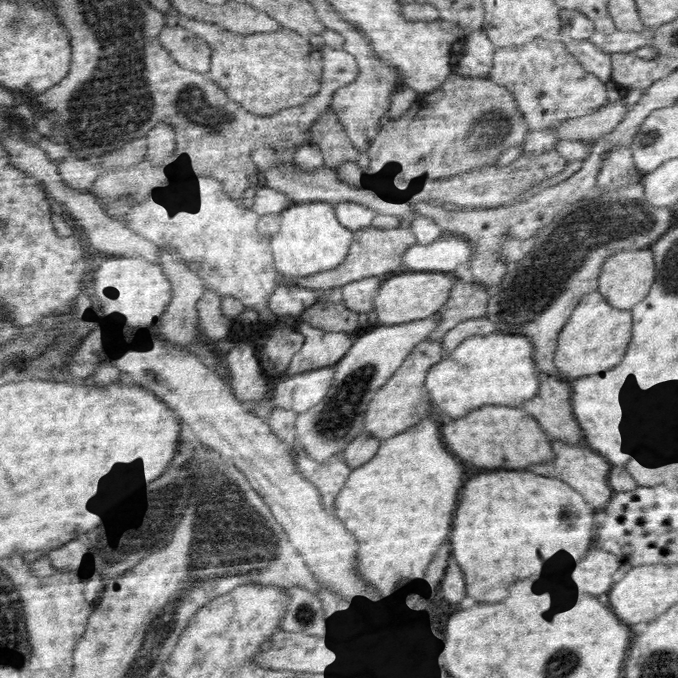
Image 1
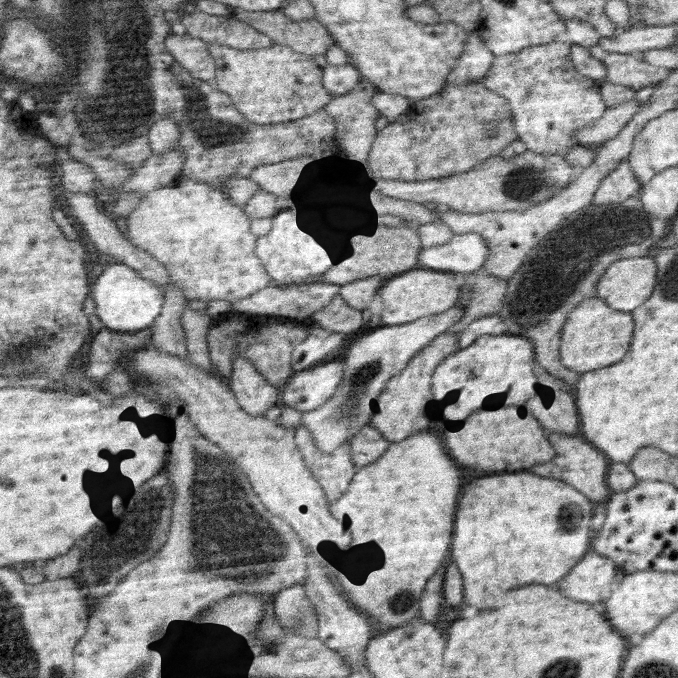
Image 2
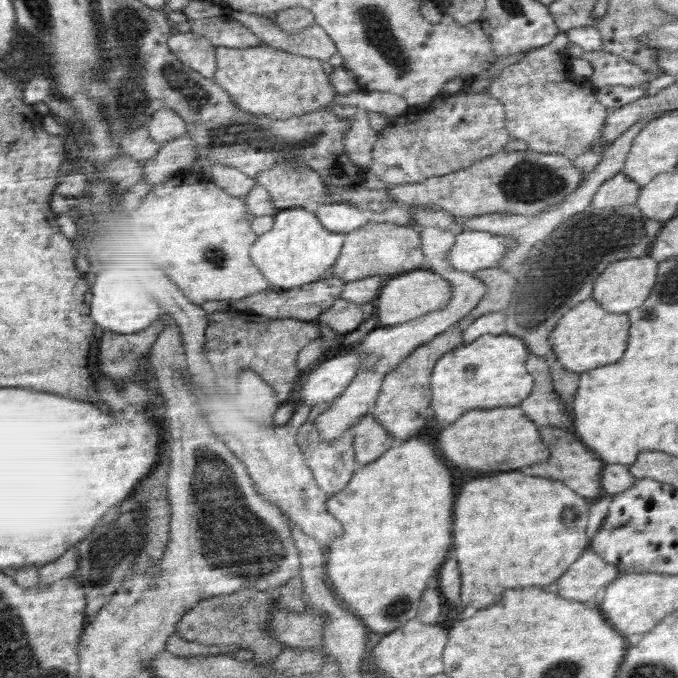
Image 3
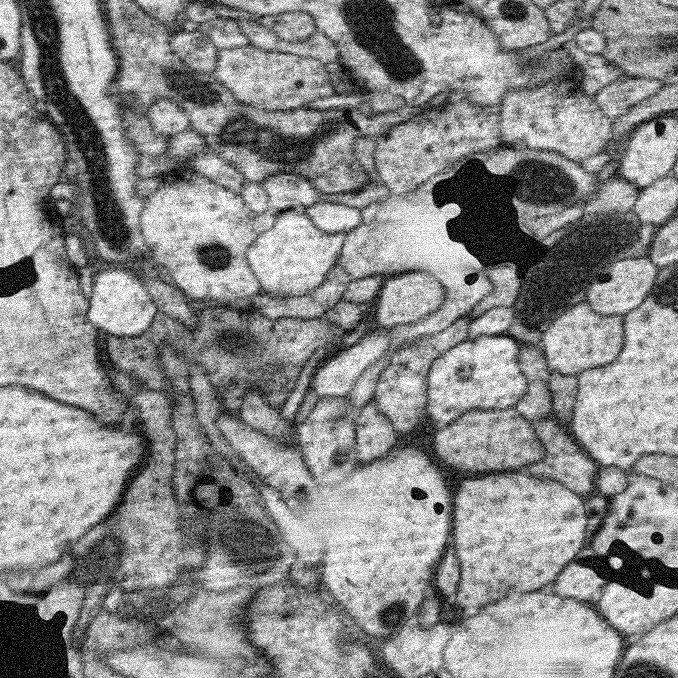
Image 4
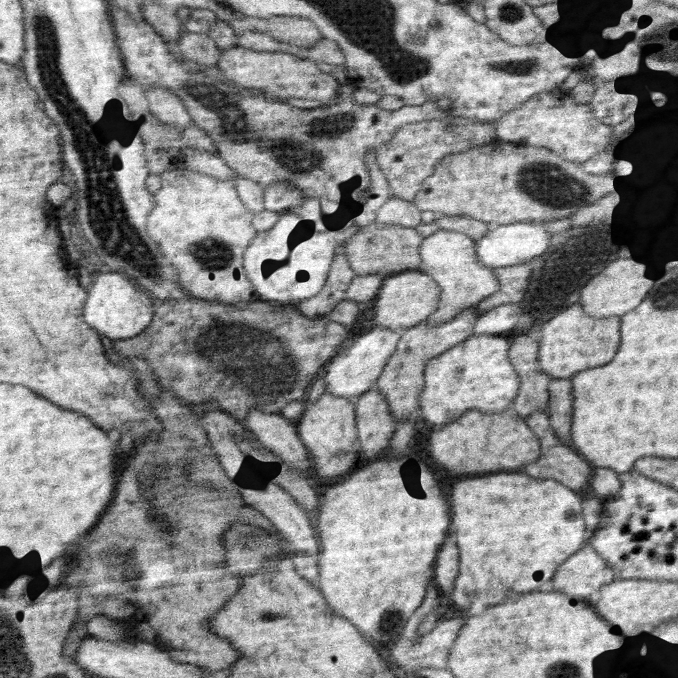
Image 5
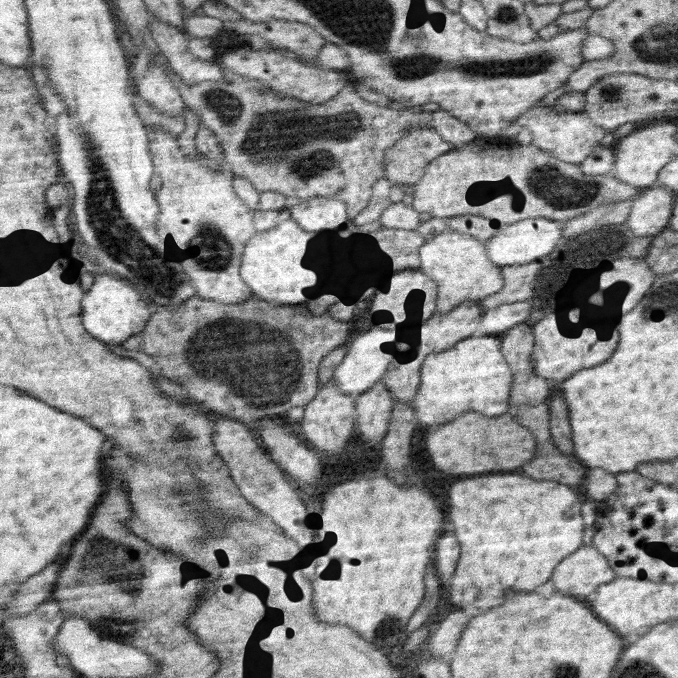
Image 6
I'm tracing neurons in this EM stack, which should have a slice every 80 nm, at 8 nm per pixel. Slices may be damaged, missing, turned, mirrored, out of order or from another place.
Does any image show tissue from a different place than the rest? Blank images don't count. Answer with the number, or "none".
none

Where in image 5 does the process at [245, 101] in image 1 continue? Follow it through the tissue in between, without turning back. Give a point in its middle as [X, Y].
[281, 75]

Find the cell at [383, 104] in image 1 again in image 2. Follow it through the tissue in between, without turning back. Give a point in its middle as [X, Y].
[356, 132]

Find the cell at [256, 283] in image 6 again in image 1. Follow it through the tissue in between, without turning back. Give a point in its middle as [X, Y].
[310, 239]

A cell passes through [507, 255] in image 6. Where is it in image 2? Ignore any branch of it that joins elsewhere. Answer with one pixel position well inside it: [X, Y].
[466, 253]

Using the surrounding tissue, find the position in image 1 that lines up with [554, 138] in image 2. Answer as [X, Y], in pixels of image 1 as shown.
[554, 135]

